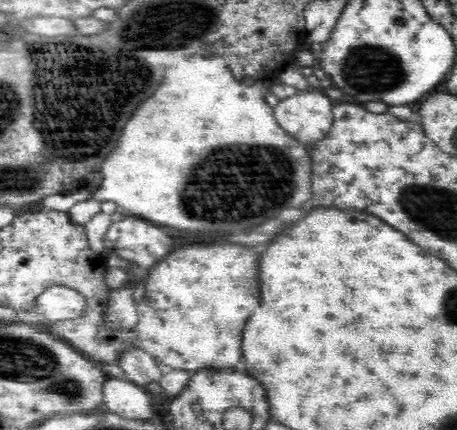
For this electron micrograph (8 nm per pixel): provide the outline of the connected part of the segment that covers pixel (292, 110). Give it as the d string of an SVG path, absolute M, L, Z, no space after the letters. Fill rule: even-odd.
M309 90L299 91L299 94L295 94L295 96L280 99L277 105L273 107L273 116L283 126L283 129L296 136L301 142L311 144L314 141L320 141L329 131L333 122L332 108L335 103L333 99L323 92L319 92L319 90L313 90L313 92L309 92Z

